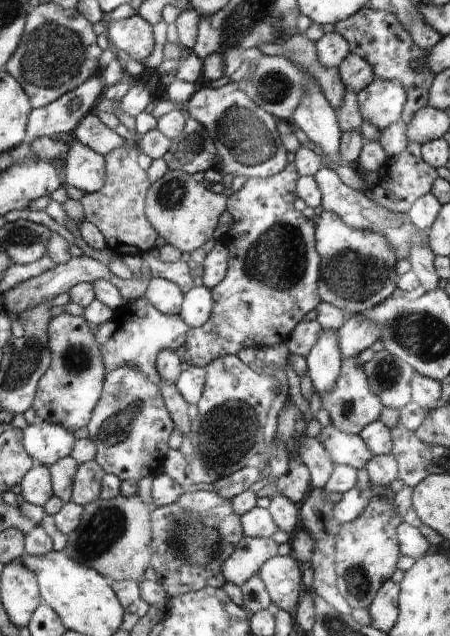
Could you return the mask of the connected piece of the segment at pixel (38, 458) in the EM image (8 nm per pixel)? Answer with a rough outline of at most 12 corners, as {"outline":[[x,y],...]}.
{"outline":[[39,419],[24,445],[47,467],[70,455],[75,439],[64,426]]}

